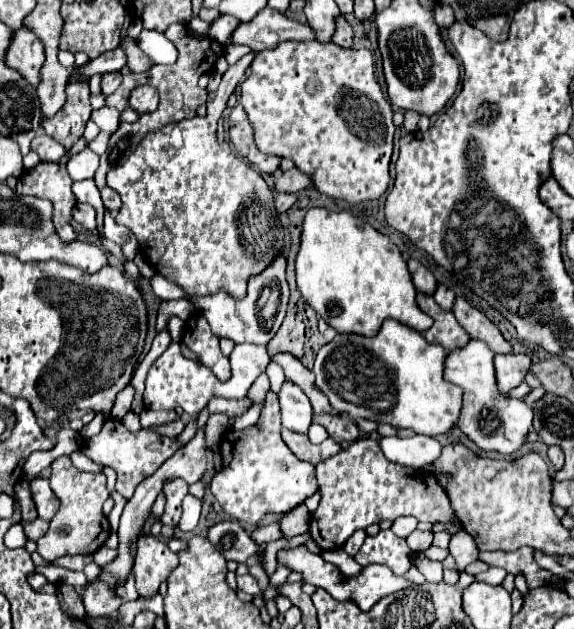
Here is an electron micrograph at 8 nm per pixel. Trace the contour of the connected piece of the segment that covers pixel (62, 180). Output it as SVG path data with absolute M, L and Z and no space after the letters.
M44 162L32 170L26 170L18 178L18 194L46 198L54 204L52 224L62 242L74 242L76 232L70 226L72 208L76 204L76 196L72 194L72 178L68 172L62 172L62 166L56 162Z

